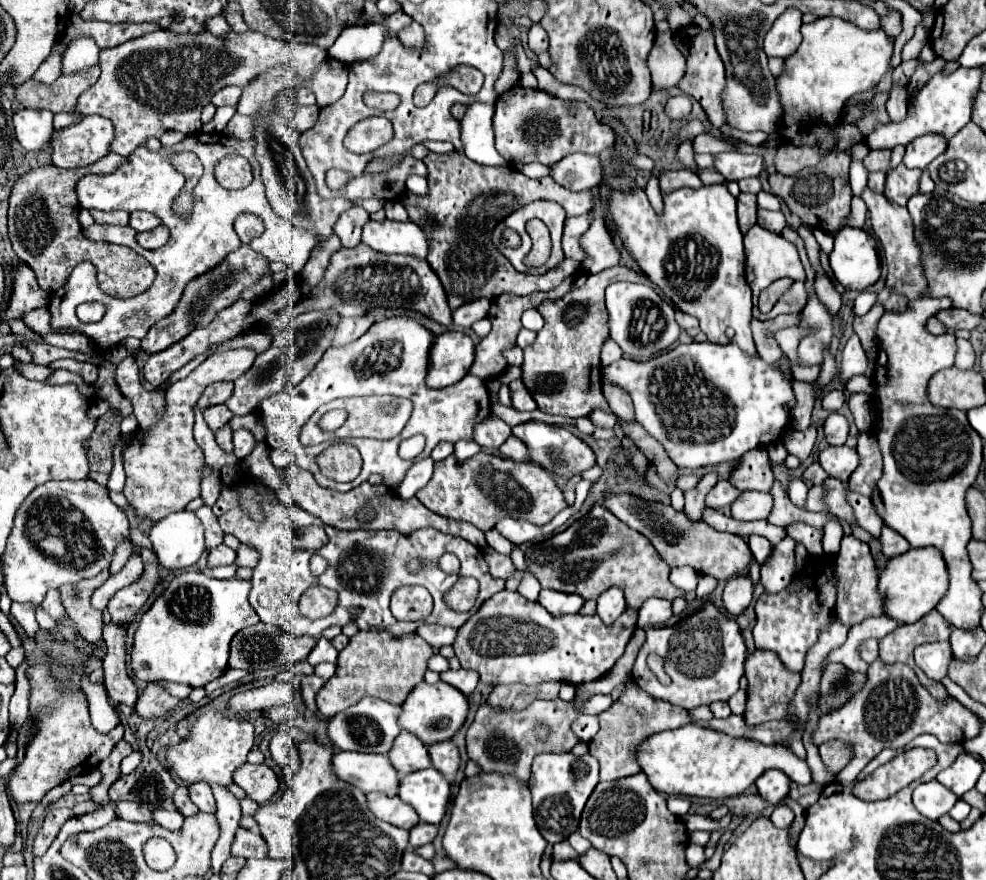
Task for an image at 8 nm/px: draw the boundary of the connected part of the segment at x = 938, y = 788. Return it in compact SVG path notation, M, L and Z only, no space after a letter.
M937 780L919 784L913 790L913 804L915 808L927 816L929 820L937 820L939 816L947 814L949 808L957 802L957 796L953 796L953 792L947 792L947 788L943 784L939 784Z

